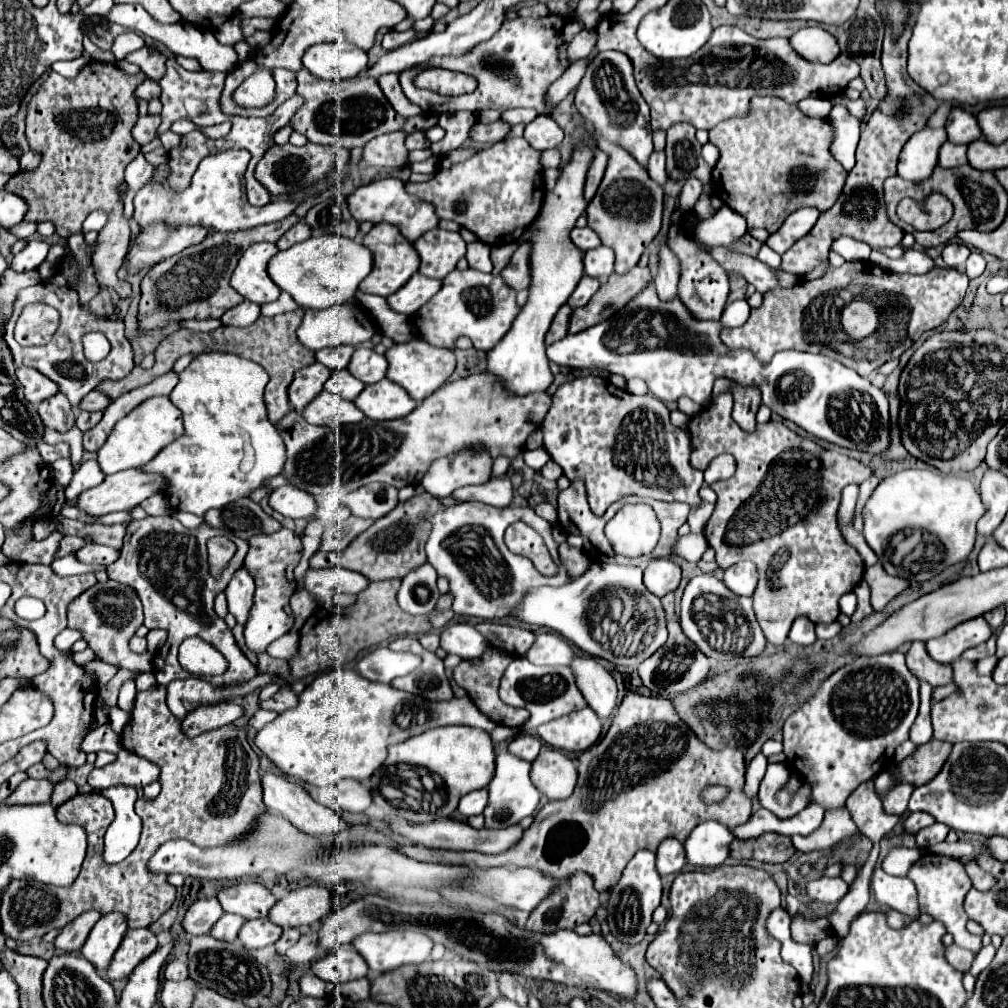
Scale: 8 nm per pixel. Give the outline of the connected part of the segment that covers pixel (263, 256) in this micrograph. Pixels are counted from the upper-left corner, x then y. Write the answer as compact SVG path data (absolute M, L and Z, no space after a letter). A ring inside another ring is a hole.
M257 242L257 244L251 244L241 254L231 276L231 286L245 300L251 300L255 304L265 304L279 298L281 290L275 288L273 280L267 274L267 260L277 250L279 248L271 242Z

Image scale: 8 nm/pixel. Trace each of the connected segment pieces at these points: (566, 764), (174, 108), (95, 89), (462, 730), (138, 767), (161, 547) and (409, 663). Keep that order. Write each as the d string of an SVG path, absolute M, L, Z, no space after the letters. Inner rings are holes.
M543 748L531 766L531 780L549 800L563 800L577 784L577 768L565 752Z
M169 56L167 72L159 80L163 112L161 112L161 126L157 128L157 134L167 132L171 128L171 124L179 118L187 118L187 120L195 122L197 126L213 126L213 124L225 122L229 116L221 114L221 110L219 110L219 96L221 96L223 82L225 82L225 74L221 74L221 72L205 72L205 70L189 72L185 68L181 68L173 56Z
M87 64L75 78L63 78L57 72L51 72L49 78L43 82L39 92L31 98L27 108L27 140L31 150L43 156L41 164L31 172L17 172L7 184L5 190L21 196L29 204L29 212L25 220L29 222L43 222L49 220L55 224L55 232L61 238L69 238L81 230L83 220L93 210L103 210L109 216L107 226L103 228L103 254L105 264L99 264L97 280L103 288L113 288L119 298L131 296L131 284L117 278L117 270L123 264L129 244L129 222L123 216L123 204L117 194L117 184L123 180L125 166L133 162L139 154L139 144L131 136L131 128L137 122L137 100L133 90L141 82L141 76L131 76L121 72L117 66L109 64Z
M443 726L435 730L425 730L423 734L411 736L405 742L391 744L384 767L401 763L422 766L443 778L447 786L447 806L443 806L441 810L445 814L451 814L457 808L461 796L465 796L467 792L485 788L495 772L495 754L493 754L491 736L471 726Z
M121 750L117 760L103 766L95 768L89 774L89 786L93 790L103 790L109 786L133 786L133 788L143 788L159 778L159 768L157 764Z
M147 516L145 520L131 520L125 534L125 544L121 548L119 560L107 566L109 578L129 584L137 590L143 608L145 608L145 626L147 628L163 628L167 630L169 638L167 644L161 648L159 658L153 660L153 672L161 686L189 678L189 672L185 672L177 660L179 644L187 636L199 636L207 642L211 642L223 656L229 660L229 670L223 676L209 678L215 686L237 686L243 682L249 682L259 672L257 668L245 658L241 648L237 646L231 630L225 626L225 622L213 612L213 600L219 592L225 592L229 580L233 578L233 572L241 568L243 558L247 554L247 540L235 538L233 534L227 534L225 530L211 528L207 524L201 524L197 530L185 528L177 518L173 516ZM213 536L229 536L237 552L233 560L229 562L227 570L221 574L219 580L213 580L207 572L207 540Z
M377 648L357 664L357 672L367 680L389 684L393 678L415 672L419 664L421 664L421 658L417 654Z

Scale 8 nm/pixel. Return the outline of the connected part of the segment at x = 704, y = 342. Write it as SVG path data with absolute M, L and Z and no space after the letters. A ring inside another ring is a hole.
M653 286L643 288L623 310L651 312L661 318L653 318L647 326L649 330L633 328L629 336L617 332L611 320L605 320L581 334L567 334L563 340L547 346L547 358L555 364L577 370L605 370L609 374L619 374L625 380L641 378L661 402L677 402L681 396L687 396L693 402L703 404L711 398L715 378L725 376L735 384L759 388L763 404L769 406L773 414L795 422L821 440L871 454L879 454L889 446L887 396L881 388L871 386L869 380L861 378L839 360L825 354L783 350L777 352L771 362L759 362L753 352L723 344L719 336L723 328L721 322L697 320L679 296L673 300L661 300Z

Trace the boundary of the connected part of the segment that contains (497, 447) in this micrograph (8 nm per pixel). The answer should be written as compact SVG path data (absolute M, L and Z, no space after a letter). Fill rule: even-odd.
M487 372L483 374L473 374L455 382L443 384L437 392L427 396L409 416L397 418L397 420L387 420L387 422L373 422L369 418L363 418L359 424L347 424L347 426L337 426L337 428L325 428L325 426L313 426L309 424L301 412L291 410L285 420L279 420L275 424L279 436L285 442L287 450L287 460L283 468L283 476L291 486L297 486L305 492L311 492L313 488L327 486L327 482L339 480L347 492L357 490L369 482L385 482L395 488L403 486L413 486L419 484L425 472L429 470L431 462L443 456L451 456L463 450L469 450L475 444L483 444L487 452L497 458L497 456L509 456L515 458L523 448L527 436L537 430L551 406L551 398L547 392L537 392L537 394L527 394L527 396L511 396L495 376L489 376Z

